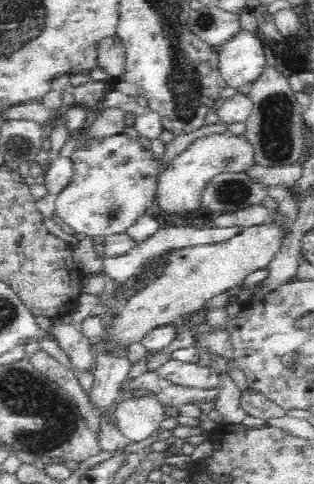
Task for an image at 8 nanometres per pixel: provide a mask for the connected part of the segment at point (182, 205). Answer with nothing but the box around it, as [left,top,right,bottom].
[156,131,255,215]

